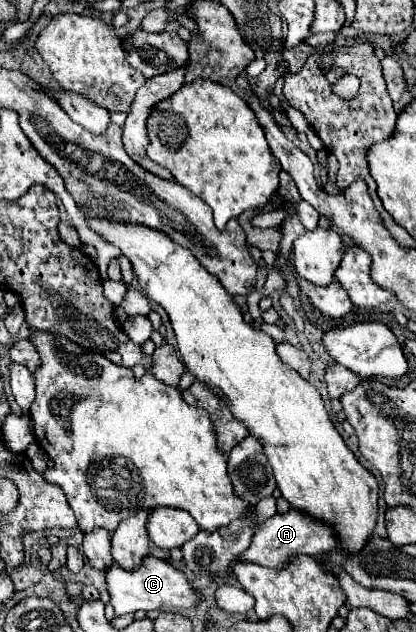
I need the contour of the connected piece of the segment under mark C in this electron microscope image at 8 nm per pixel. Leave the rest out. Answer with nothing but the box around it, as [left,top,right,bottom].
[106,555,200,615]

